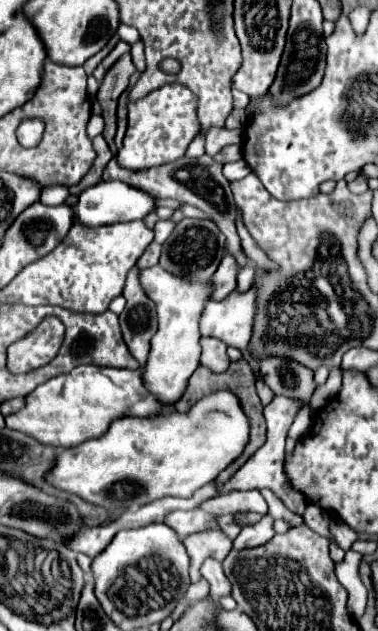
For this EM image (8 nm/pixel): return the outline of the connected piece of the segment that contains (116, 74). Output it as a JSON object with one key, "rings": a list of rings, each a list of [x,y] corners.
{"rings":[[[125,53],[105,75],[99,91],[97,91],[97,101],[103,109],[103,119],[105,119],[105,131],[103,137],[109,143],[111,151],[117,153],[117,147],[113,143],[115,137],[115,111],[117,111],[117,99],[119,95],[127,89],[129,85],[129,77],[135,71],[135,65],[131,63],[131,55]]]}

